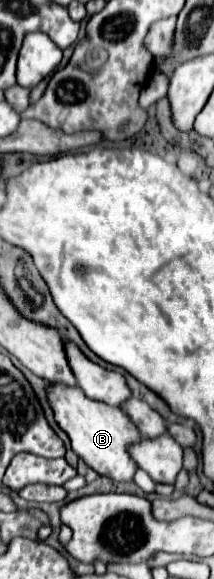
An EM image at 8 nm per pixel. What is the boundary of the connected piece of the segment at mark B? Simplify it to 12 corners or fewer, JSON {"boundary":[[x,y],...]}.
{"boundary":[[48,384],[72,450],[100,476],[132,482],[142,440],[120,408]]}

